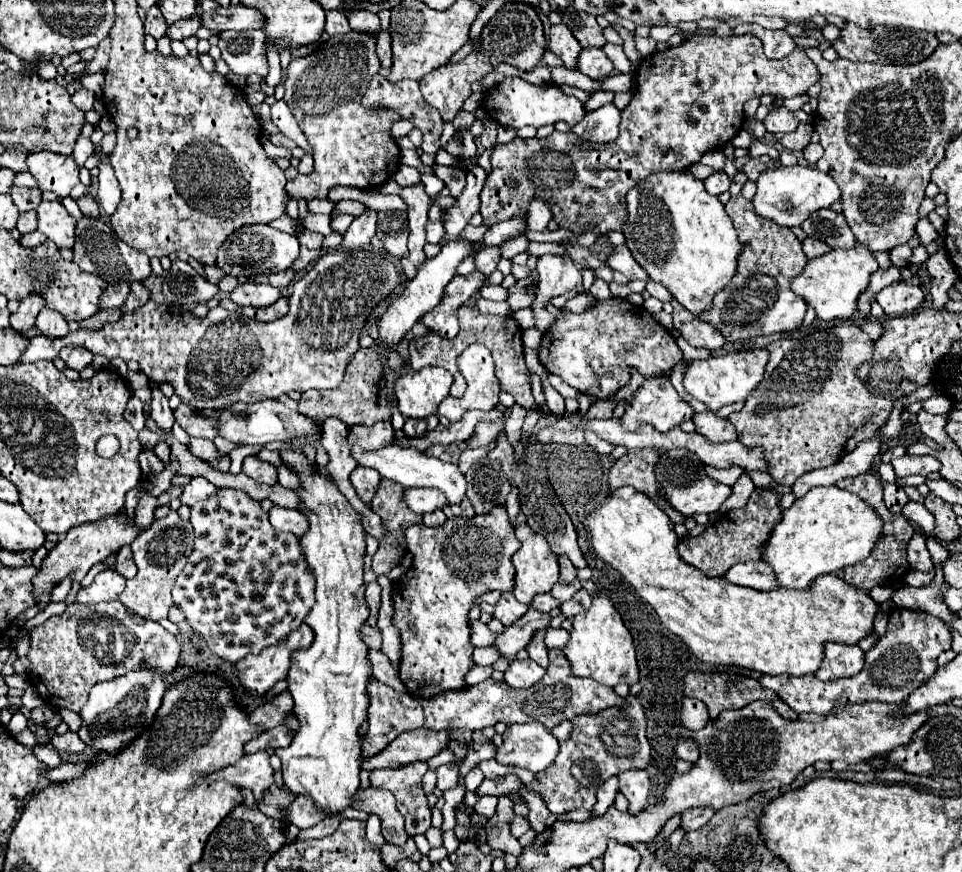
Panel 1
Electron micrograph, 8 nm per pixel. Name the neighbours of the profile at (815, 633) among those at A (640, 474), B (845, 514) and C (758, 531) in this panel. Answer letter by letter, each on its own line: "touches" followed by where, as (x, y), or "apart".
A: touches (649, 496)
B: touches (811, 585)
C: touches (693, 565)

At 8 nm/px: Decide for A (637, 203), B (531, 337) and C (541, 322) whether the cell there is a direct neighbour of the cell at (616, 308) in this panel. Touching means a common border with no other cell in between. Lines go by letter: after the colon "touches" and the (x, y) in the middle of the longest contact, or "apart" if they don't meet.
A: apart
B: touches (541, 342)
C: touches (550, 326)

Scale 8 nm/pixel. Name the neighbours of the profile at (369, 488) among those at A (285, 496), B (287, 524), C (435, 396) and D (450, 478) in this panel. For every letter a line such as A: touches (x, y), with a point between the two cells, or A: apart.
A: apart
B: apart
C: apart
D: touches (372, 468)

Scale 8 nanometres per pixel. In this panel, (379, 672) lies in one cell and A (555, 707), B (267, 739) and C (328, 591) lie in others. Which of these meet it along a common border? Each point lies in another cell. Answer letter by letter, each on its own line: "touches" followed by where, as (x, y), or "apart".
A: touches (388, 685)
B: apart
C: touches (368, 663)

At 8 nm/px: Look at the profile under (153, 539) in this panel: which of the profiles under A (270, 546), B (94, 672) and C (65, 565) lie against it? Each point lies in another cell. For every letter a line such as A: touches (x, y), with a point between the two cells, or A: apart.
A: touches (185, 563)
B: touches (135, 613)
C: touches (135, 538)

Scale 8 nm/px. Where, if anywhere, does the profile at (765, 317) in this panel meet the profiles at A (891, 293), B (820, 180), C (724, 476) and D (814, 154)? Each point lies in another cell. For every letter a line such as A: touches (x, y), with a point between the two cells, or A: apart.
A: apart
B: touches (766, 218)
C: apart
D: apart

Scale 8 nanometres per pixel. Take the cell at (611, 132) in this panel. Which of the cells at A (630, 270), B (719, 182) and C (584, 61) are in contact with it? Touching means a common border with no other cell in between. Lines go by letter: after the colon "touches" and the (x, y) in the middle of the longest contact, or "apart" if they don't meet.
A: apart
B: apart
C: apart

